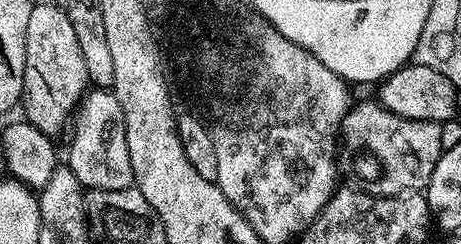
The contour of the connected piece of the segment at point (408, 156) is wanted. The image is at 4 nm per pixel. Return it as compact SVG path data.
M354 102L343 117L339 132L340 138L345 138L353 147L362 143L381 162L381 167L385 170L363 172L360 186L370 195L424 192L441 156L441 124L404 119L381 106L380 102L372 102Z

